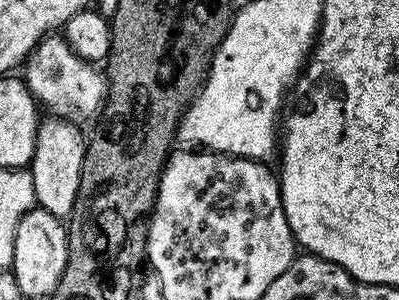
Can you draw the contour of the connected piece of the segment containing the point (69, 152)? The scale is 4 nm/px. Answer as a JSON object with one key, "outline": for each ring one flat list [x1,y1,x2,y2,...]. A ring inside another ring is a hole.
{"outline":[[44,119,39,125,37,146,29,165,36,205,60,218,70,217,77,198,77,186,81,182,85,136,83,140,79,132,82,131,70,120]]}

